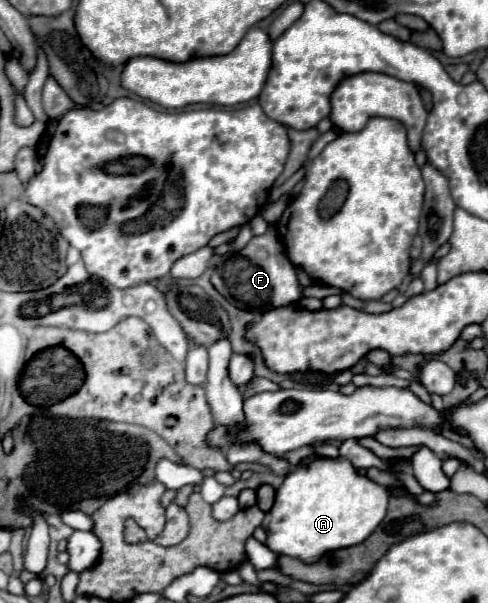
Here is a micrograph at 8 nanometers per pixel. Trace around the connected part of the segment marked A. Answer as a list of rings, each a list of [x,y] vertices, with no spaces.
[[[307,458],[299,470],[285,476],[273,508],[265,514],[265,546],[277,556],[317,562],[323,554],[355,546],[373,534],[385,518],[387,502],[387,490],[359,476],[347,458]]]

